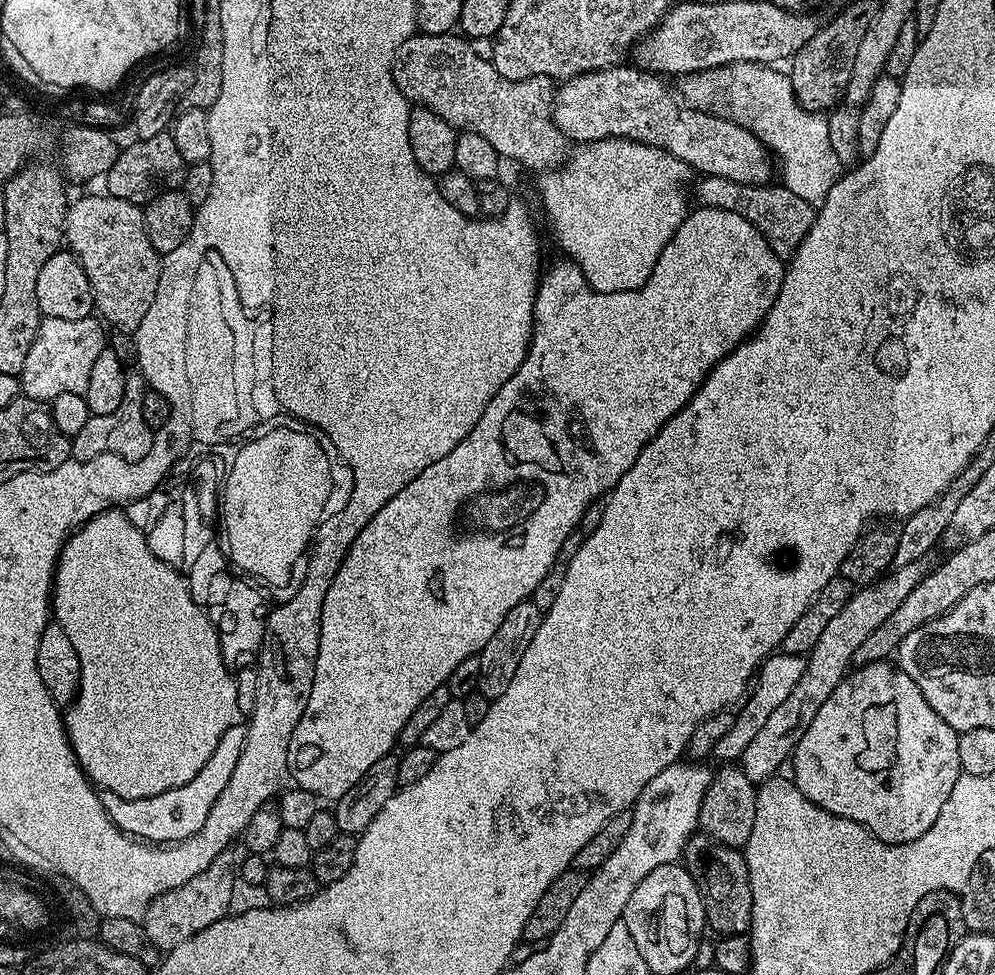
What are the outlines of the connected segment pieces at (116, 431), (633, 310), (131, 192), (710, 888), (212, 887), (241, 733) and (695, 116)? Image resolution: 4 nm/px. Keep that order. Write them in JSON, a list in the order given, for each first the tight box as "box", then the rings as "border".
[{"box":[71,370,154,460],"border":[[[132,370],[127,373],[124,385],[126,394],[122,394],[118,410],[111,414],[92,415],[86,426],[82,426],[82,430],[78,430],[78,434],[71,437],[71,459],[89,460],[102,454],[114,454],[123,460],[141,460],[151,450],[154,430],[146,422],[146,418],[142,418],[142,398],[146,391],[146,381],[139,371]]]},{"box":[288,206,785,801],"border":[[[696,206],[688,213],[688,217],[678,226],[674,238],[666,242],[666,250],[658,254],[658,262],[650,274],[650,278],[640,288],[629,292],[596,292],[586,282],[582,270],[576,263],[567,258],[559,258],[552,265],[543,269],[540,284],[536,288],[536,301],[532,315],[532,341],[528,344],[528,353],[518,366],[516,373],[508,379],[490,398],[490,406],[482,410],[482,418],[434,466],[426,466],[414,482],[402,486],[370,522],[354,538],[350,550],[344,555],[344,561],[338,566],[338,574],[330,582],[330,590],[326,590],[326,598],[322,602],[320,615],[320,637],[318,638],[318,658],[314,666],[314,686],[310,686],[310,702],[306,702],[306,710],[302,710],[302,718],[298,718],[298,726],[294,726],[294,734],[290,734],[288,747],[288,774],[291,783],[302,790],[310,790],[314,795],[325,801],[339,800],[346,790],[350,790],[378,762],[378,758],[389,755],[392,747],[397,747],[402,726],[414,710],[418,710],[418,702],[426,698],[426,694],[434,694],[434,690],[445,687],[454,674],[456,667],[466,658],[479,656],[480,651],[494,638],[494,630],[502,626],[502,618],[518,606],[518,602],[529,599],[532,591],[546,578],[546,574],[558,560],[558,550],[562,542],[572,532],[581,527],[580,519],[584,511],[595,502],[611,492],[612,487],[619,482],[622,474],[634,466],[638,454],[660,433],[660,427],[700,388],[700,384],[708,377],[708,371],[722,358],[728,355],[748,339],[759,328],[764,315],[774,306],[774,298],[778,298],[778,290],[784,281],[785,261],[770,250],[766,238],[742,214],[734,214],[734,210],[720,210]]]},{"box":[102,132,186,205],"border":[[[159,132],[154,134],[154,138],[133,141],[129,148],[121,147],[114,166],[110,166],[107,176],[103,177],[102,184],[108,187],[105,188],[107,195],[143,205],[160,192],[176,190],[183,185],[186,165],[171,134]]]},{"box":[682,834,752,937],"border":[[[694,834],[684,847],[682,864],[697,884],[707,927],[713,928],[717,937],[745,935],[752,926],[752,891],[743,851],[718,842],[713,836]]]},{"box":[142,851,238,954],"border":[[[235,851],[223,852],[202,870],[190,882],[162,894],[148,904],[142,917],[142,927],[146,938],[154,942],[154,946],[162,954],[173,952],[186,938],[194,938],[206,926],[218,922],[223,916],[229,915],[232,904],[232,895],[236,892],[238,885],[238,856]]]},{"box":[100,722,248,844],"border":[[[237,722],[222,734],[214,754],[210,754],[206,766],[186,782],[186,786],[178,786],[174,790],[166,790],[166,794],[157,794],[150,798],[134,798],[123,800],[118,794],[100,792],[100,801],[106,814],[127,836],[134,836],[137,840],[149,844],[176,844],[180,840],[190,838],[206,826],[206,818],[210,818],[210,810],[214,810],[214,802],[218,802],[218,794],[226,790],[226,785],[234,774],[234,766],[238,766],[238,758],[246,746],[248,725]]]},{"box":[552,62,773,184],"border":[[[621,62],[611,68],[583,72],[563,81],[555,89],[552,121],[569,141],[589,144],[591,140],[607,140],[609,136],[616,136],[620,140],[637,140],[669,152],[674,158],[686,162],[696,174],[730,178],[730,182],[743,184],[767,184],[773,179],[773,153],[750,129],[714,112],[702,112],[691,106],[680,108],[681,101],[668,93],[667,86],[663,84],[665,81],[657,73],[645,72],[635,66],[627,68],[626,65]]]}]

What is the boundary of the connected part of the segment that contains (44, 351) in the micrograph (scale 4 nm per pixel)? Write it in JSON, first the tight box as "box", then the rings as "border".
{"box":[18,315,106,402],"border":[[[95,315],[77,320],[43,317],[34,346],[30,346],[30,354],[26,354],[26,366],[22,366],[18,377],[21,393],[41,402],[51,402],[58,394],[83,396],[86,386],[90,386],[94,361],[106,346],[103,327],[105,325]]]}

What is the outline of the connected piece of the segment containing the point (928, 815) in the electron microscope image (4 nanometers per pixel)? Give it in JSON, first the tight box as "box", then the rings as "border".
{"box":[790,662,962,844],"border":[[[892,662],[861,664],[855,670],[849,671],[843,682],[834,690],[834,694],[830,694],[830,698],[822,702],[822,710],[814,714],[814,722],[810,722],[806,734],[802,734],[798,746],[792,751],[790,757],[791,768],[791,779],[798,786],[798,790],[802,790],[806,798],[810,798],[810,802],[814,802],[830,814],[838,814],[842,818],[850,818],[858,822],[887,844],[905,844],[914,842],[914,838],[922,838],[922,834],[926,834],[926,830],[934,826],[934,818],[938,818],[938,813],[942,810],[946,798],[950,798],[950,790],[954,790],[954,782],[958,782],[958,778],[962,775],[958,762],[957,732],[950,726],[946,726],[946,722],[942,722],[942,718],[938,718],[934,710],[930,710],[930,702],[922,698],[922,690],[918,690],[916,683]]]}

